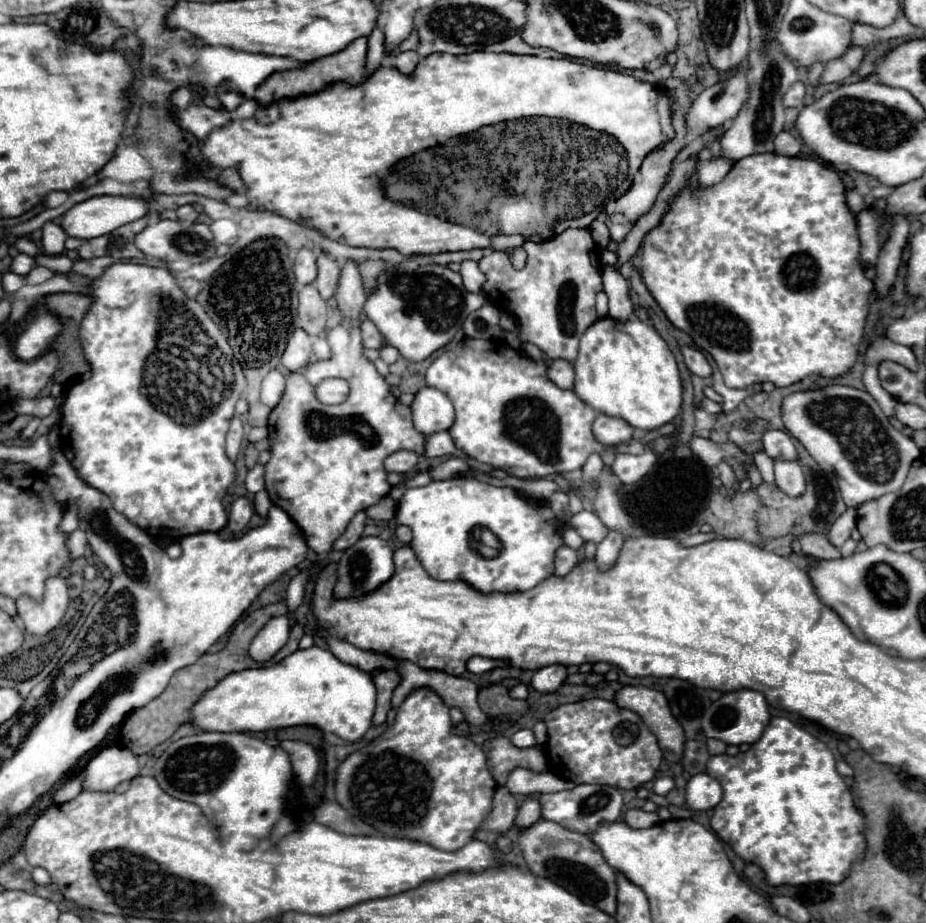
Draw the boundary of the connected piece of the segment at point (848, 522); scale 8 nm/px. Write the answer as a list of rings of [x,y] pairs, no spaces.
[[[847,508],[847,510],[845,510],[845,514],[841,514],[841,518],[837,518],[837,520],[831,524],[829,534],[827,534],[829,542],[831,542],[833,546],[841,548],[841,544],[849,538],[851,530],[855,528],[855,520],[857,520],[857,512]]]

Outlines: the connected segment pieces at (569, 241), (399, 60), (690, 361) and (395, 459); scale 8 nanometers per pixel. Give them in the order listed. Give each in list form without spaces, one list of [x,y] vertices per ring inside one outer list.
[[[577,228],[539,244],[527,242],[525,250],[529,258],[523,270],[515,270],[509,256],[497,250],[479,260],[479,268],[487,278],[483,294],[495,306],[501,302],[501,308],[517,320],[523,342],[537,344],[551,360],[563,358],[575,362],[581,336],[597,320],[595,296],[603,290],[599,248],[589,228]]]
[[[401,52],[399,56],[395,56],[395,68],[401,74],[411,74],[419,60],[421,60],[421,56],[417,52]]]
[[[683,346],[681,352],[683,352],[687,368],[693,374],[697,374],[697,376],[711,376],[711,366],[709,366],[709,362],[707,362],[707,358],[705,358],[705,354],[701,350],[691,348],[691,346]]]
[[[399,450],[395,454],[391,454],[387,460],[385,460],[385,470],[387,472],[409,472],[415,468],[419,456],[411,450]]]

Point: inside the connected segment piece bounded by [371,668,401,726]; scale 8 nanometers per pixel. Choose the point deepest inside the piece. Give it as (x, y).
(386, 681)

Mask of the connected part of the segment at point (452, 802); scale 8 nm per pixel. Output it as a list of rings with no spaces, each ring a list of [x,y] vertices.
[[[419,688],[411,692],[399,706],[395,722],[377,736],[373,742],[349,754],[335,772],[335,800],[353,818],[369,824],[377,834],[389,838],[405,838],[429,844],[437,850],[455,852],[465,846],[473,834],[481,828],[481,822],[491,812],[495,794],[495,780],[487,770],[483,750],[465,736],[451,736],[451,716],[443,700],[427,690]]]

